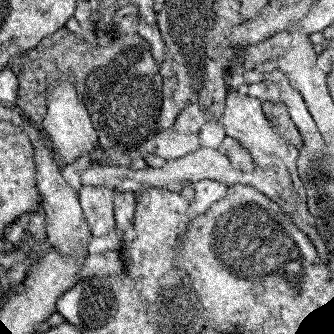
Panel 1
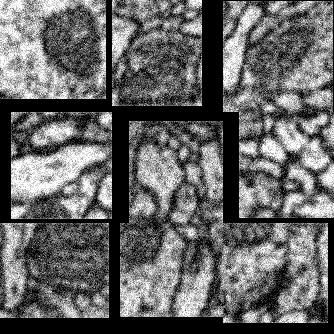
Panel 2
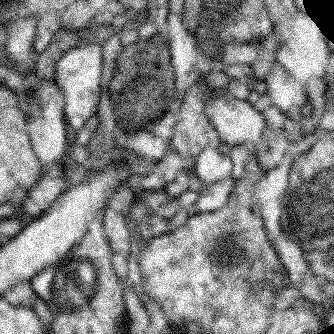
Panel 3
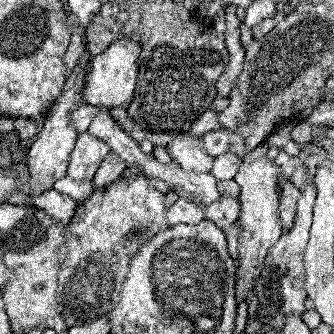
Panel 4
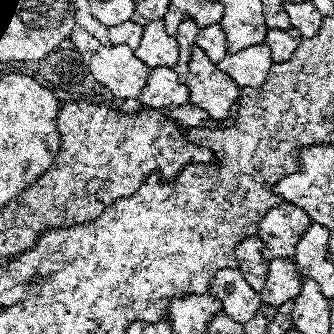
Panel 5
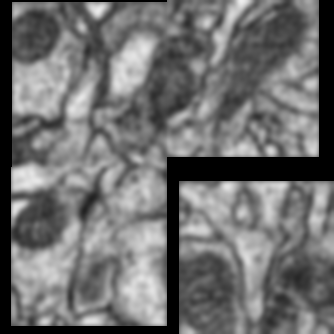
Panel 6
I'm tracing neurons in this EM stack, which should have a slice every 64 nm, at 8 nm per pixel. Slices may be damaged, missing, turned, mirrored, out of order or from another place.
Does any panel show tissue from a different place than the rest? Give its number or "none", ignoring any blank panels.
5

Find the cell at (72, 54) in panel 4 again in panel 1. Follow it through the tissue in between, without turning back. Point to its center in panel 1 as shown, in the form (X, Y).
(8, 113)

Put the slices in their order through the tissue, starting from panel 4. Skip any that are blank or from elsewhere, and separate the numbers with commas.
4, 1, 6, 2, 3

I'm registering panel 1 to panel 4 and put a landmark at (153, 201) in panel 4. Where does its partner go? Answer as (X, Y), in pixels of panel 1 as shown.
(177, 203)

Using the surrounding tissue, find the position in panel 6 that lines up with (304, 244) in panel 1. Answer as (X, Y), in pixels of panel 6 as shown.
(241, 326)

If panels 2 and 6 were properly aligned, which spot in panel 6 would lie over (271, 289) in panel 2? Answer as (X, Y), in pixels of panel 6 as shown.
(64, 291)

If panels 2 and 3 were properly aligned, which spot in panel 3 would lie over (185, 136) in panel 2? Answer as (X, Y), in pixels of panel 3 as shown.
(250, 82)

